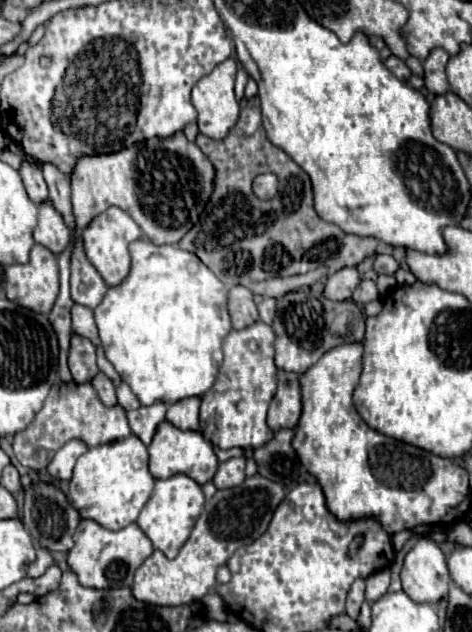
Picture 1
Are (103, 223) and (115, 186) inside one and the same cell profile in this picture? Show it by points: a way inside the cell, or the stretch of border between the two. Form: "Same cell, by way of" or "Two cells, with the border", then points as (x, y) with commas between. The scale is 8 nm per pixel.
Two cells, with the border (81, 231), (98, 214), (105, 212), (110, 206), (118, 206), (118, 208), (121, 208), (133, 217), (134, 222), (138, 224), (144, 236)

